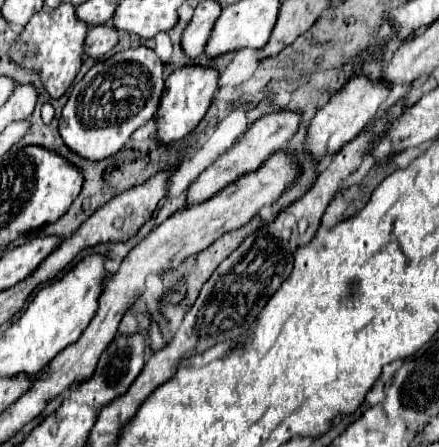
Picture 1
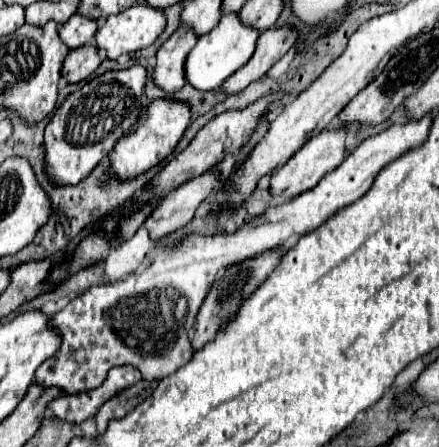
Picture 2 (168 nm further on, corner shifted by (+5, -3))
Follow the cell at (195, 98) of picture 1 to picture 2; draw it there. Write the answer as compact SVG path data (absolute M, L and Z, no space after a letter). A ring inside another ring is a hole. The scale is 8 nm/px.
M154 99L146 113L136 121L136 125L128 131L128 135L124 135L116 147L110 151L110 169L120 177L120 179L132 179L142 171L148 171L150 167L158 165L162 159L166 159L174 147L178 145L178 141L182 139L184 131L188 129L192 121L192 113L190 113L190 105L186 101L178 101L178 99Z

